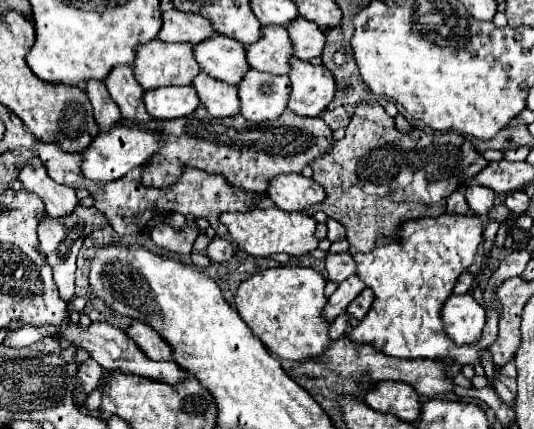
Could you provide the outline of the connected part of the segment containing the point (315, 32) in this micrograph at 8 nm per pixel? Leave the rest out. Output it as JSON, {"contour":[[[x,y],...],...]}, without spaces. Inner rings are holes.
{"contour":[[[297,17],[287,25],[287,33],[293,43],[293,57],[301,61],[309,61],[321,55],[325,45],[325,35],[319,27],[315,27],[315,23]]]}

